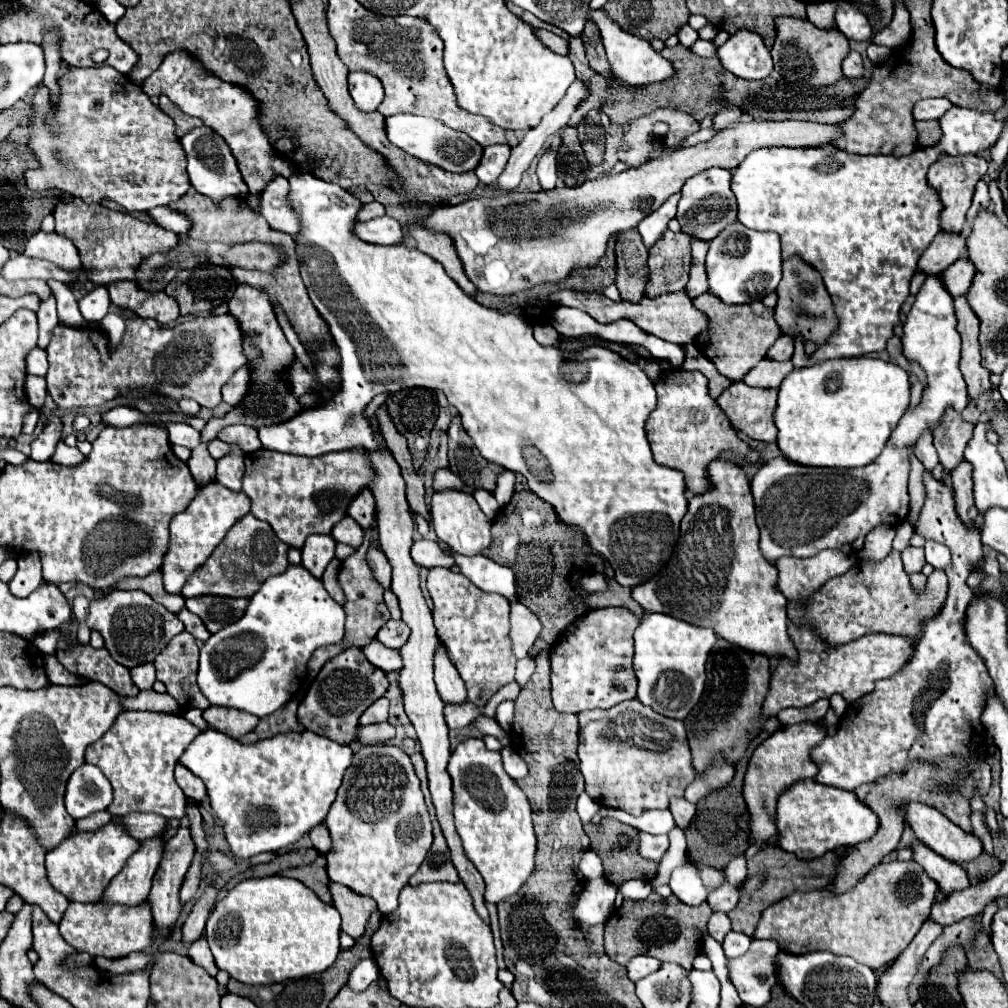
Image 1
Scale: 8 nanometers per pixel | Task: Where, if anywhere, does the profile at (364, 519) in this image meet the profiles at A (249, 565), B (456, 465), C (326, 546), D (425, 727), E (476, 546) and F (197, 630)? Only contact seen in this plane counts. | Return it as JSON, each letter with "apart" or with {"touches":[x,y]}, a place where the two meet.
{"A":"apart","B":"apart","C":"apart","D":{"touches":[375,507]},"E":"apart","F":"apart"}

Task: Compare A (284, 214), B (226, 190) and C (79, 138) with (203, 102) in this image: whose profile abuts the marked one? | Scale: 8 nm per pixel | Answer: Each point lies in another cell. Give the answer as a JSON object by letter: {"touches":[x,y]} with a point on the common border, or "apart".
{"A":{"touches":[267,186]},"B":{"touches":[232,155]},"C":{"touches":[144,92]}}

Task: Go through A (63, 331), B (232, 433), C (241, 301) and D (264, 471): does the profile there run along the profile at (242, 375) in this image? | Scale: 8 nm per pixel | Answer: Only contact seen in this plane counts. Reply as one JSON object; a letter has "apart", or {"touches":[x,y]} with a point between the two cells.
{"A":{"touches":[229,379]},"B":"apart","C":{"touches":[250,385]},"D":"apart"}

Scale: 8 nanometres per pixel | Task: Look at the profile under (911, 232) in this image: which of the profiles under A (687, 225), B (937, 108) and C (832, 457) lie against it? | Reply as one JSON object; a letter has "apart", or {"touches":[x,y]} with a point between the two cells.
{"A":{"touches":[734,197]},"B":{"touches":[945,111]},"C":{"touches":[838,357]}}

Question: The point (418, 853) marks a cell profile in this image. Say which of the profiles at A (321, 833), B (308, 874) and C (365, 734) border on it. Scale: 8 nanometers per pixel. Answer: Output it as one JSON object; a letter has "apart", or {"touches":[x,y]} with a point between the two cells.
{"A":{"touches":[330,838]},"B":{"touches":[325,868]},"C":{"touches":[375,743]}}

